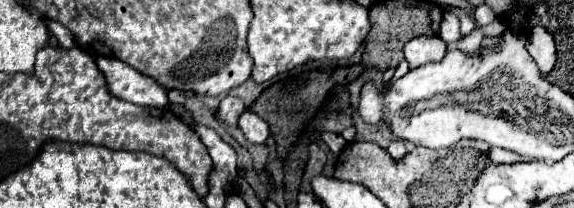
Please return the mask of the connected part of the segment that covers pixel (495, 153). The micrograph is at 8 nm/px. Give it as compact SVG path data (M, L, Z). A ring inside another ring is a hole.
M492 147L487 157L496 165L518 162L517 156L499 147Z

